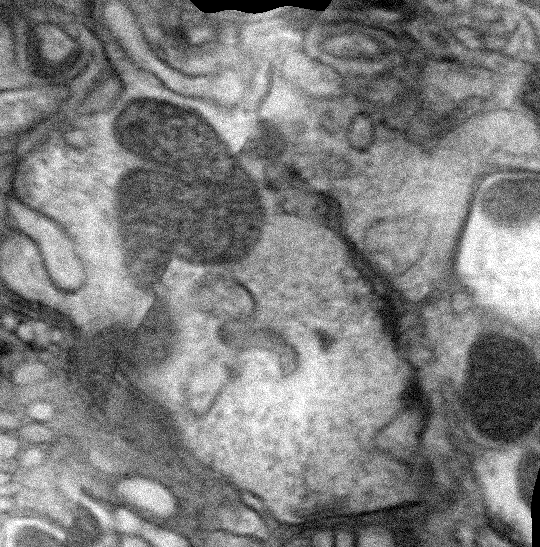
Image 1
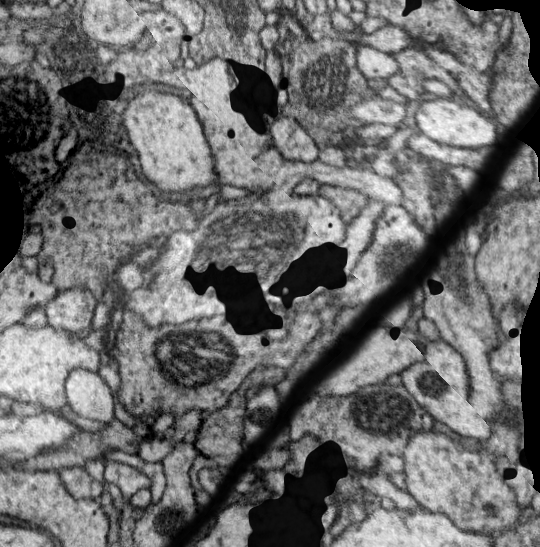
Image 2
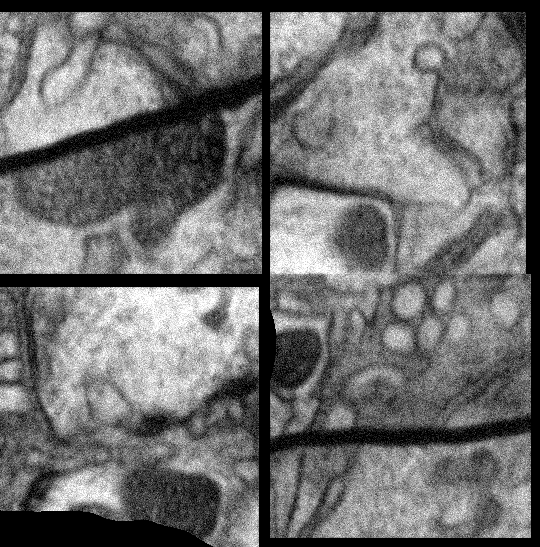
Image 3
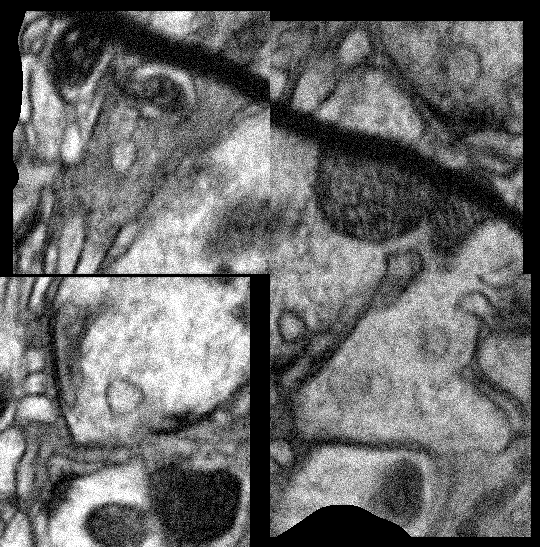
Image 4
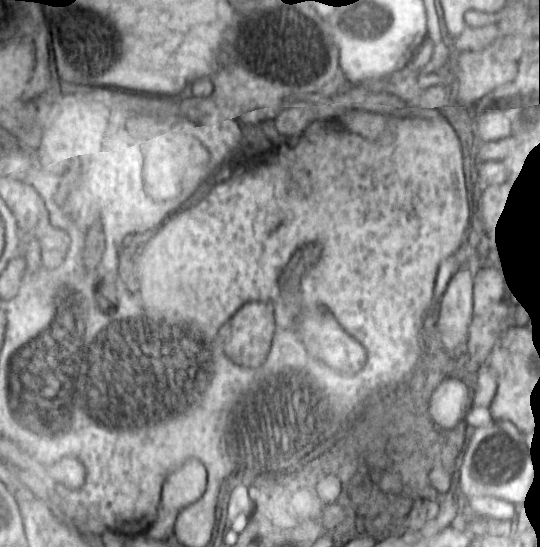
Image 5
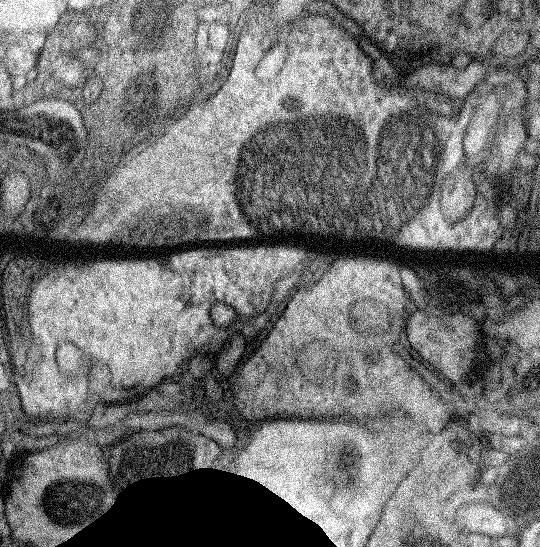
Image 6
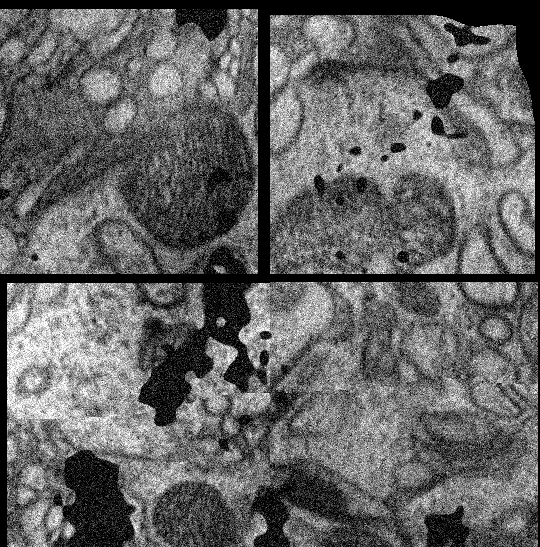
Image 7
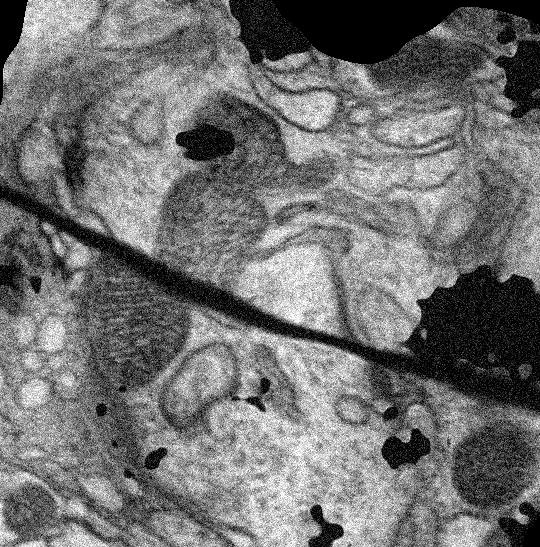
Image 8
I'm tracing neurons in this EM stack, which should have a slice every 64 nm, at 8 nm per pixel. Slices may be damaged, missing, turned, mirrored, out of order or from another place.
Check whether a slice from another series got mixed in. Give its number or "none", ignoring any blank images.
2

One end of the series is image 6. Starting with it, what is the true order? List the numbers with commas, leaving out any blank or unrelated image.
6, 4, 3, 1, 5, 8, 7

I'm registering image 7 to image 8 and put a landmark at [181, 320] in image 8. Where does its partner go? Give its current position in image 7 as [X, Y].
[185, 238]

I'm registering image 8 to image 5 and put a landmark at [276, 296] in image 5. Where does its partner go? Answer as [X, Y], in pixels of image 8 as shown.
[250, 338]

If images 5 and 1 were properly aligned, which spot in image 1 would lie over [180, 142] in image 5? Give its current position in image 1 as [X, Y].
[412, 249]

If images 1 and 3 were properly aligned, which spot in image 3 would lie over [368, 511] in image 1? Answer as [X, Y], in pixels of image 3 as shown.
[36, 393]

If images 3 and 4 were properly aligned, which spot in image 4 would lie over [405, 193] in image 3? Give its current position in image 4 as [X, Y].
[443, 442]

